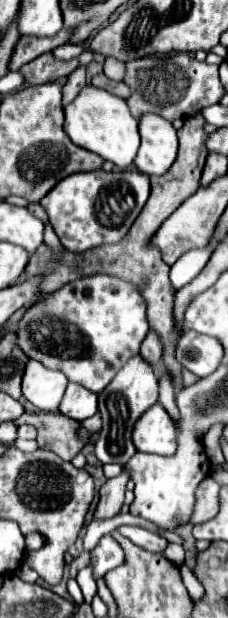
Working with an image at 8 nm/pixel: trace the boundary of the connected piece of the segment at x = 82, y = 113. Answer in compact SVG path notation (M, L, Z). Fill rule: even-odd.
M85 86L79 96L65 108L65 132L77 146L99 154L117 168L129 168L139 150L137 118L133 118L127 100L95 86Z

